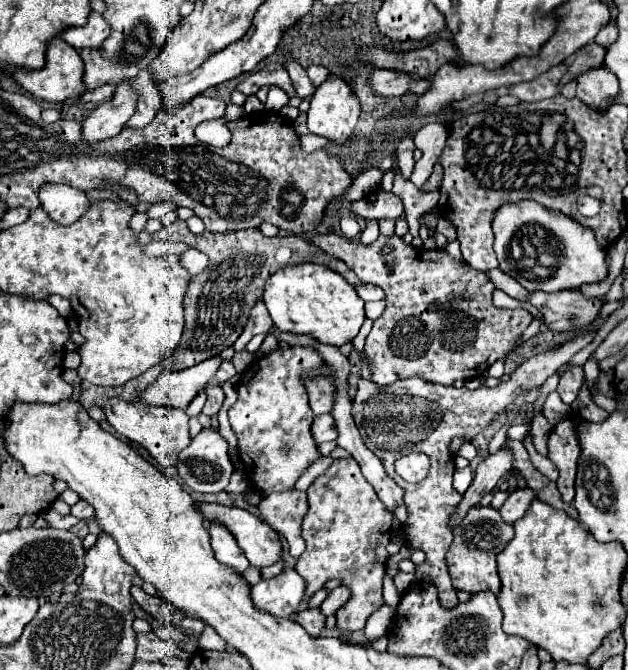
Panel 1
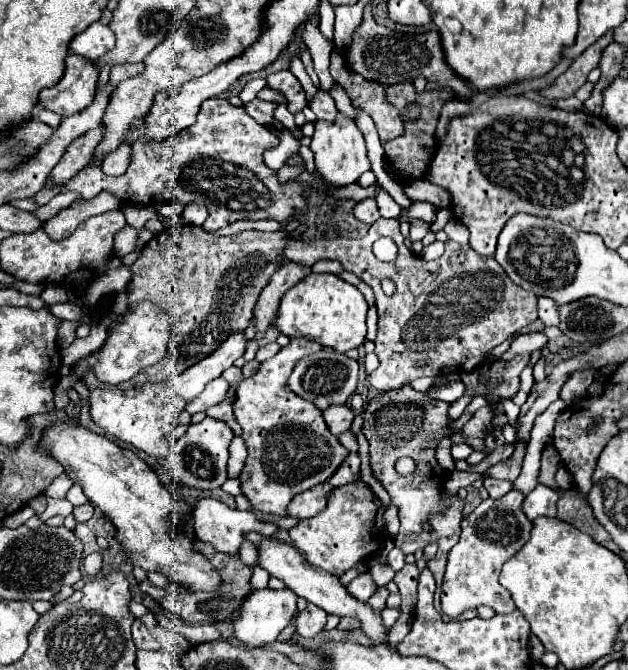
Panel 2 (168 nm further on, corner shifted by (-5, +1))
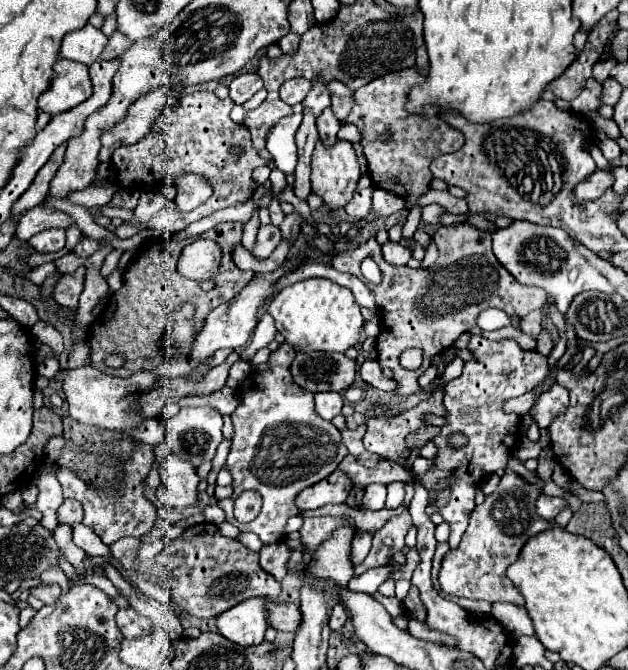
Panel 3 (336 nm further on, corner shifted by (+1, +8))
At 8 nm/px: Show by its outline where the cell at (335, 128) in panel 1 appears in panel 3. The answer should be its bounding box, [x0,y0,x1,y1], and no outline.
[312,140,360,212]

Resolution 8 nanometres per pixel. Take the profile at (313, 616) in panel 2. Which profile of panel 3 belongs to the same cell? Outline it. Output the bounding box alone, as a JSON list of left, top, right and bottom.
[266,600,300,632]

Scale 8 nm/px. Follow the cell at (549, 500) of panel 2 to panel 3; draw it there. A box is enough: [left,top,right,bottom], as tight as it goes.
[536,496,568,520]

